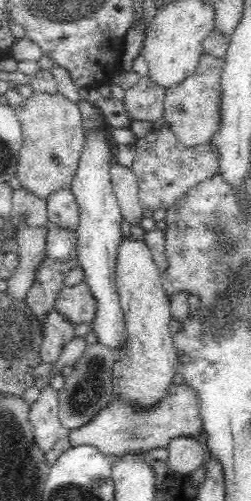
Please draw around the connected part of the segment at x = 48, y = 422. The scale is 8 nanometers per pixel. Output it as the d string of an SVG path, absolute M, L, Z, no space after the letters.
M50 385L40 390L37 400L30 404L29 425L35 444L43 453L49 452L67 431L60 424L59 395Z

